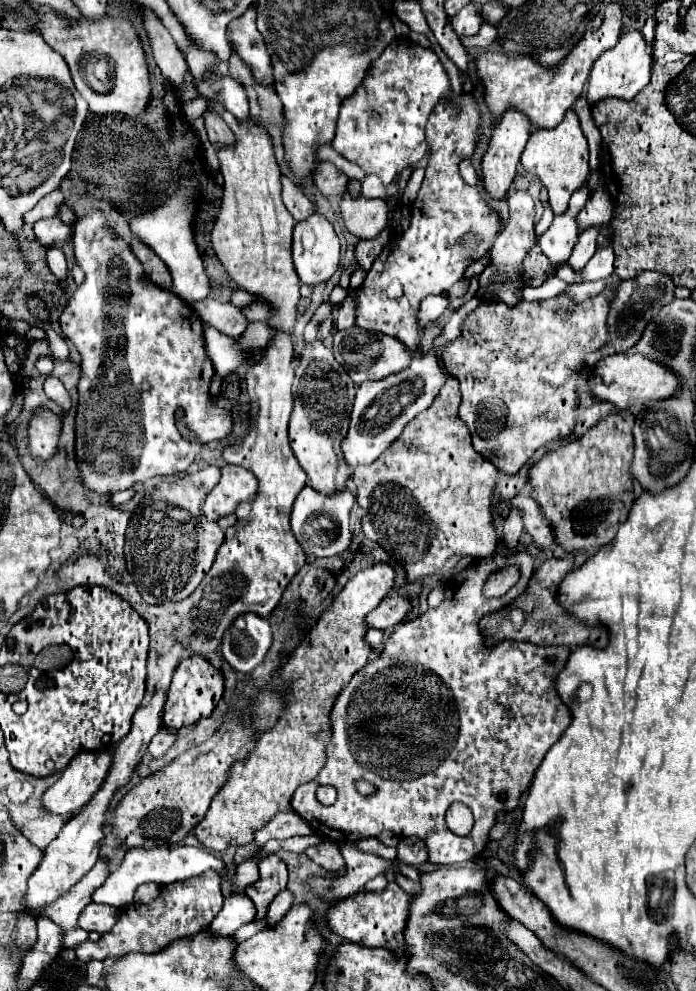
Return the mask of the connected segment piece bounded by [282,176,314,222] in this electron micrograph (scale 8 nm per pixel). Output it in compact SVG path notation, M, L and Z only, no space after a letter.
M282 178L282 200L288 208L288 212L292 214L292 218L296 222L302 222L304 218L308 218L310 214L314 214L314 206L312 202L304 196L304 192L290 180L290 178Z

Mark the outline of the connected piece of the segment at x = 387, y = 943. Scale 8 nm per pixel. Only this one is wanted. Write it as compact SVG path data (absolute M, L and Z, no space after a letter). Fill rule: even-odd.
M390 882L382 892L358 892L338 900L326 914L326 926L330 932L338 934L348 942L360 940L360 944L364 946L386 948L392 950L396 956L404 956L402 930L408 918L408 904L410 896L400 890L398 884Z

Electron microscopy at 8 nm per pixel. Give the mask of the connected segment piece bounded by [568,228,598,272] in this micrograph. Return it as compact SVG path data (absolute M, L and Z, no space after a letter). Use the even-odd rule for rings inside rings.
M588 228L576 242L574 250L572 250L572 256L568 260L568 266L574 270L574 272L582 272L586 262L592 258L594 250L596 250L596 238L598 238L598 232L594 228Z

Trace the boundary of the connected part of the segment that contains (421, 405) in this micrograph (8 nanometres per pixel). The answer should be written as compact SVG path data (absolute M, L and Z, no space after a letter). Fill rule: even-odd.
M426 356L422 362L416 362L416 370L410 372L396 372L390 374L382 380L368 380L358 386L356 390L356 400L352 408L352 418L350 418L350 428L342 444L342 454L344 460L348 462L350 468L356 468L360 464L372 464L404 430L404 426L420 412L424 412L436 394L440 392L442 384L446 382L446 376L438 370L436 360L428 364L426 368ZM418 370L422 370L418 374ZM402 376L408 380L408 388L402 388Z

